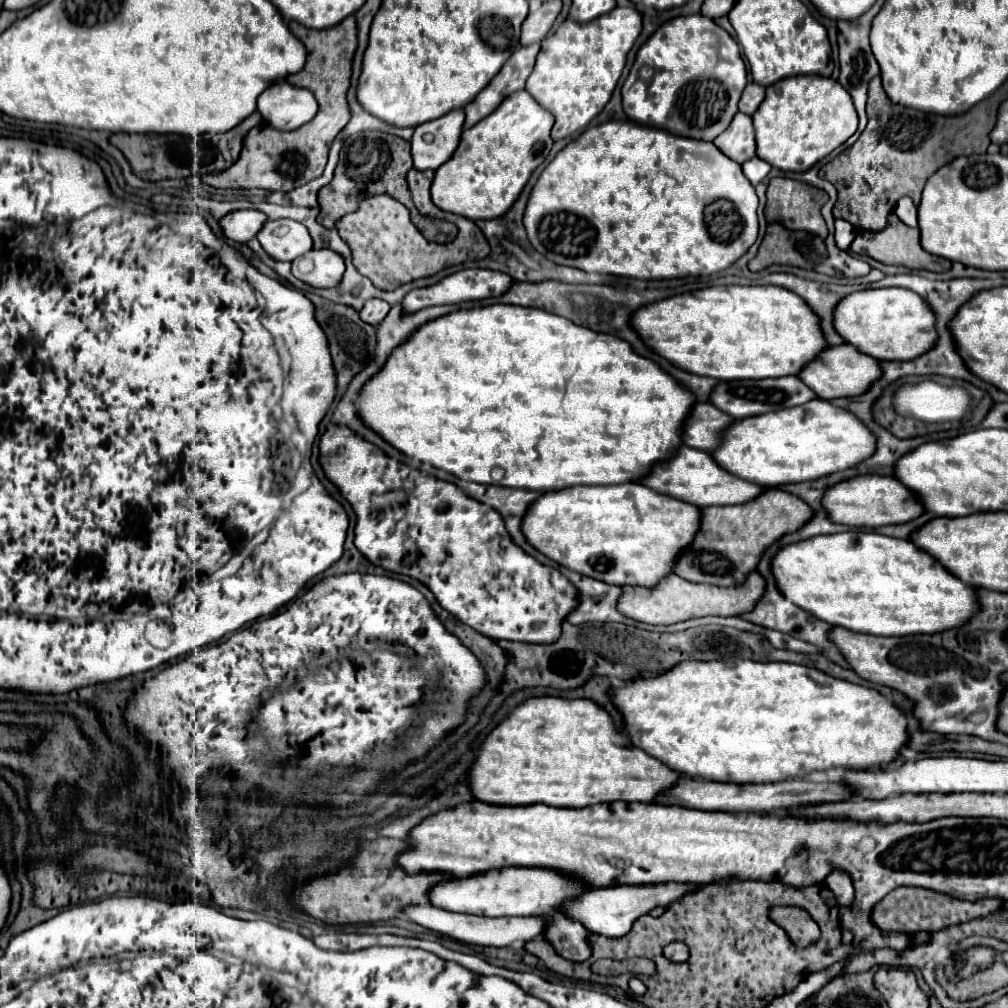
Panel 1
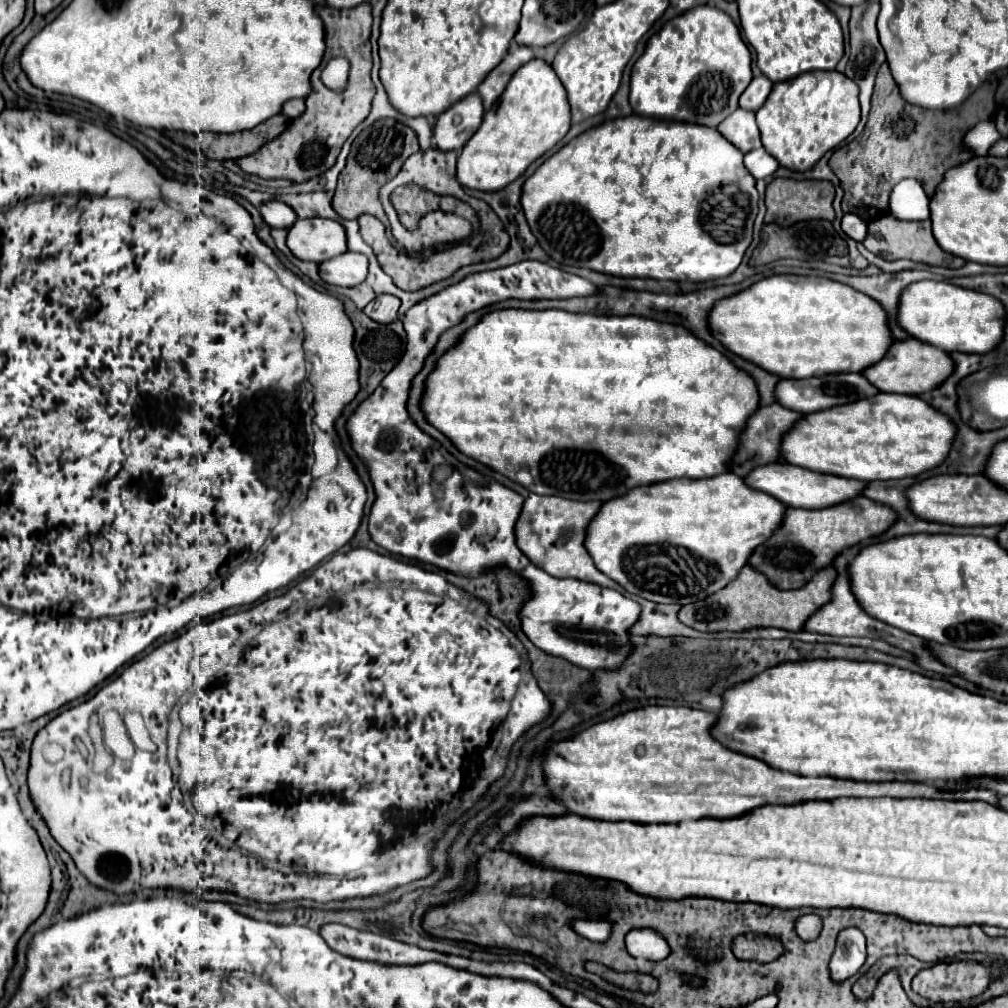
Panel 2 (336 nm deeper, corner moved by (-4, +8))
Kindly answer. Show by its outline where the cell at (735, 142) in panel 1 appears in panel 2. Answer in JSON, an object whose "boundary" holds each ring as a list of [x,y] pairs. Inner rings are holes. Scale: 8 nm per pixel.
{"boundary":[[[737,108],[735,114],[727,116],[717,130],[723,138],[727,138],[733,146],[737,146],[743,154],[751,152],[755,148],[761,148],[759,140],[759,128],[755,124],[755,114],[743,108]]]}

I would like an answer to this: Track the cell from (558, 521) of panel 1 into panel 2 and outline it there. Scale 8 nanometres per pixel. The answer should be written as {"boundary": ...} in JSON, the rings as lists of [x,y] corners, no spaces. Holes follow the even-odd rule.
{"boundary":[[[731,472],[703,480],[667,480],[651,486],[639,486],[623,498],[603,502],[585,530],[585,548],[595,566],[611,576],[627,592],[651,602],[691,604],[703,600],[731,582],[747,564],[751,552],[767,540],[783,518],[785,504],[751,490]]]}

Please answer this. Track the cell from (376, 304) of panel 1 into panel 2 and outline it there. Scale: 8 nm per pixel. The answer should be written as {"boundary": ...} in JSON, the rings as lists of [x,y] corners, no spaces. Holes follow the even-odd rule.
{"boundary":[[[381,294],[379,298],[371,300],[367,306],[365,306],[365,314],[379,322],[379,324],[391,324],[397,320],[397,310],[399,310],[399,298],[397,296],[391,296],[391,294]]]}

